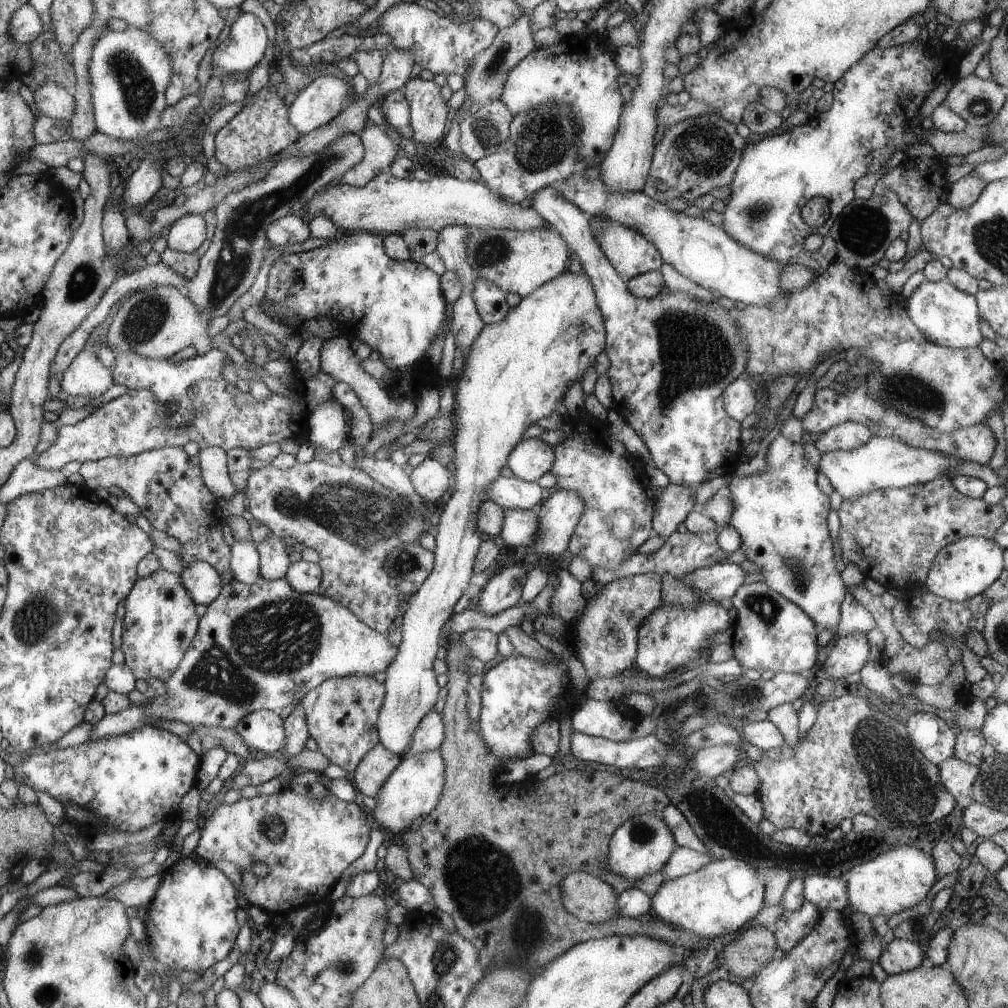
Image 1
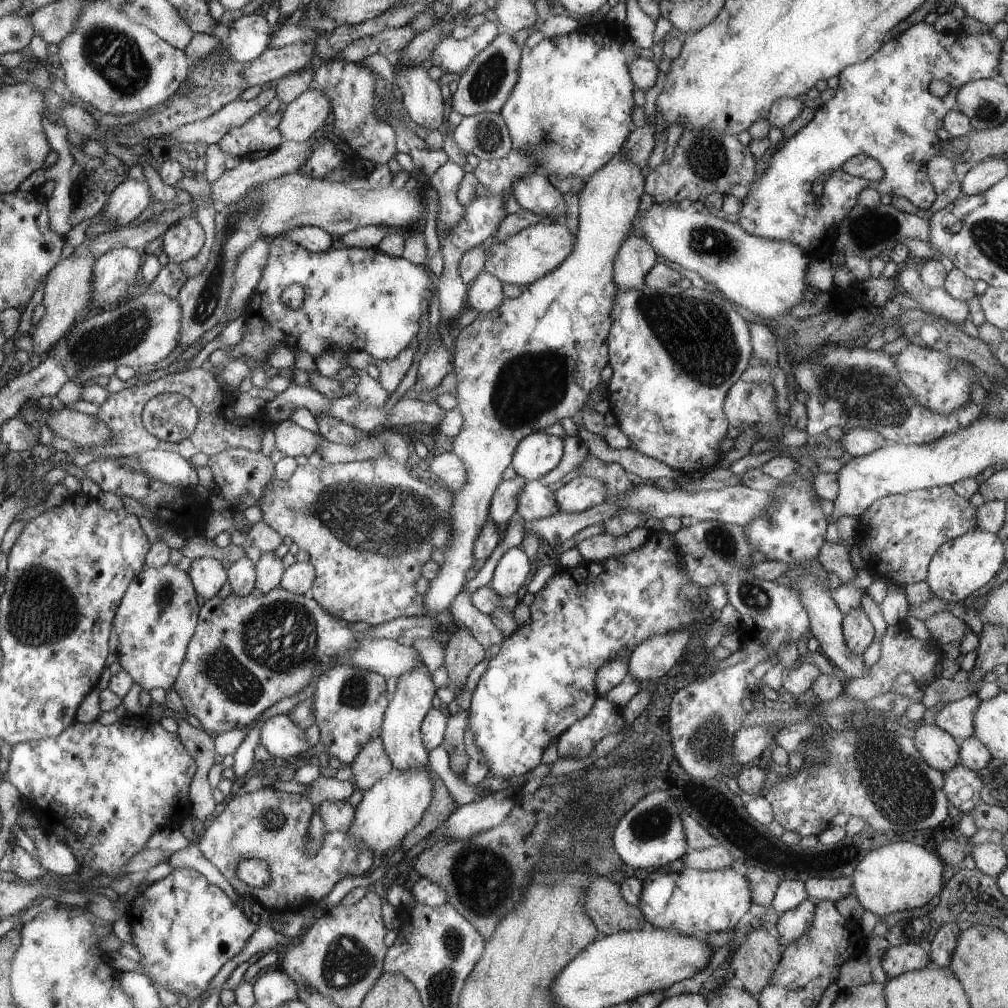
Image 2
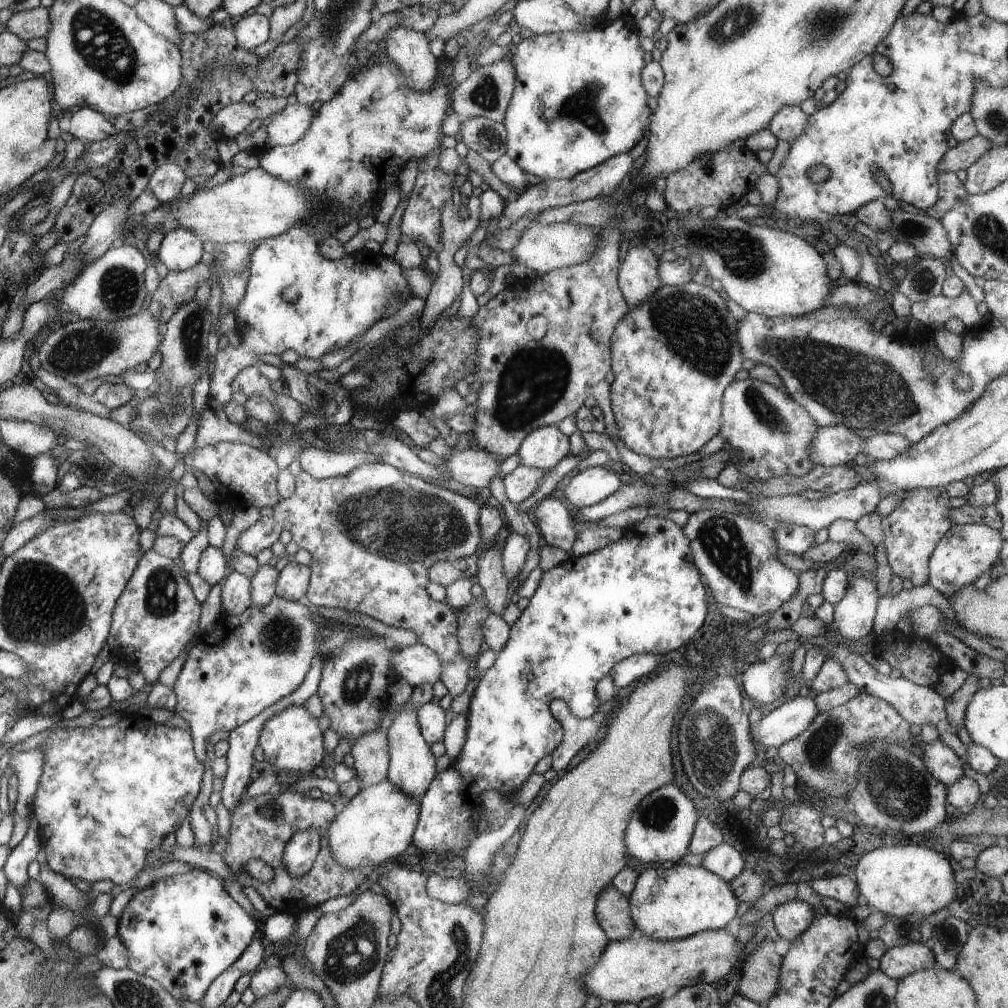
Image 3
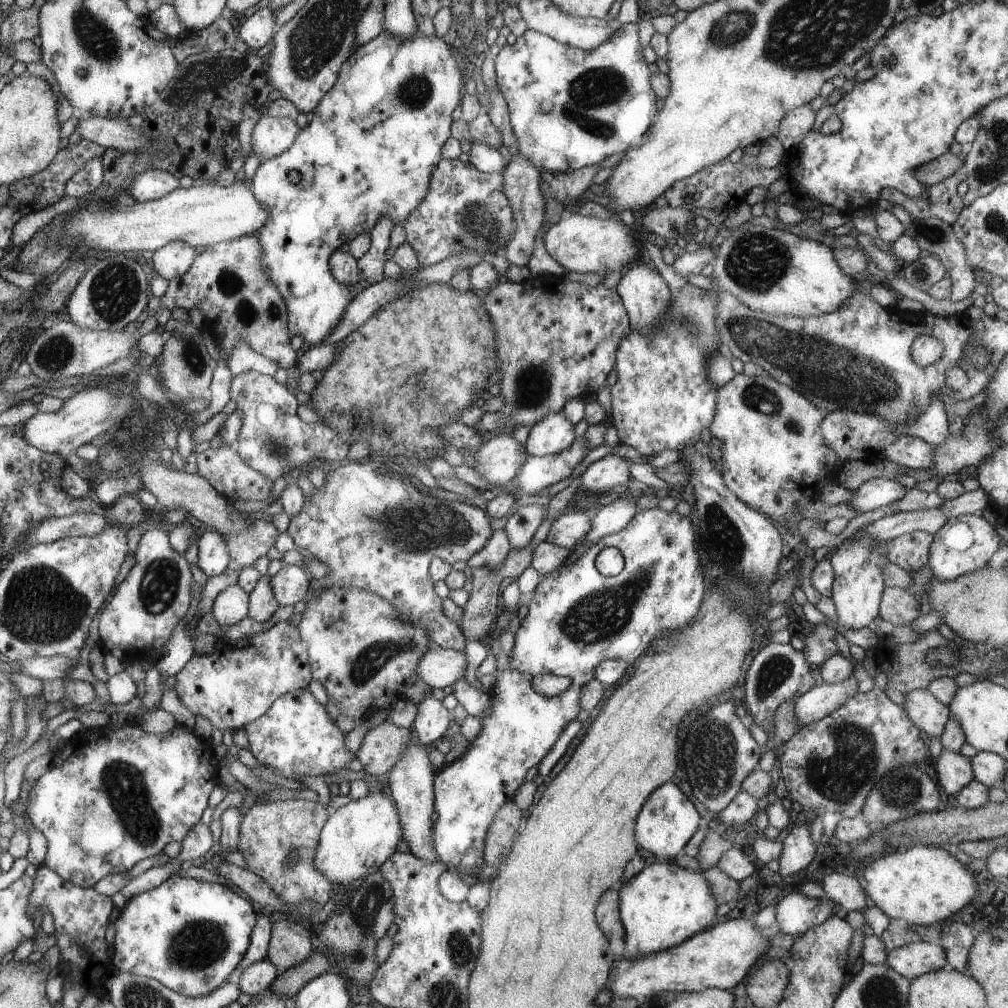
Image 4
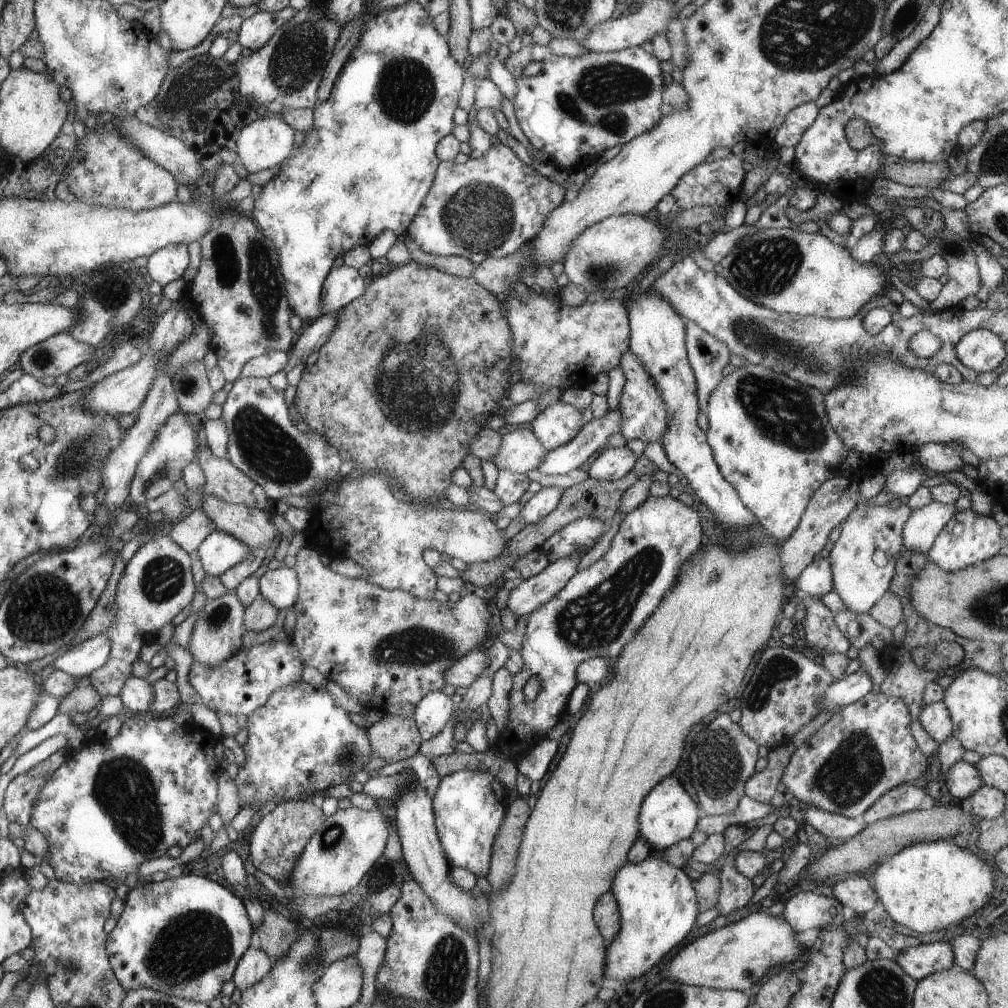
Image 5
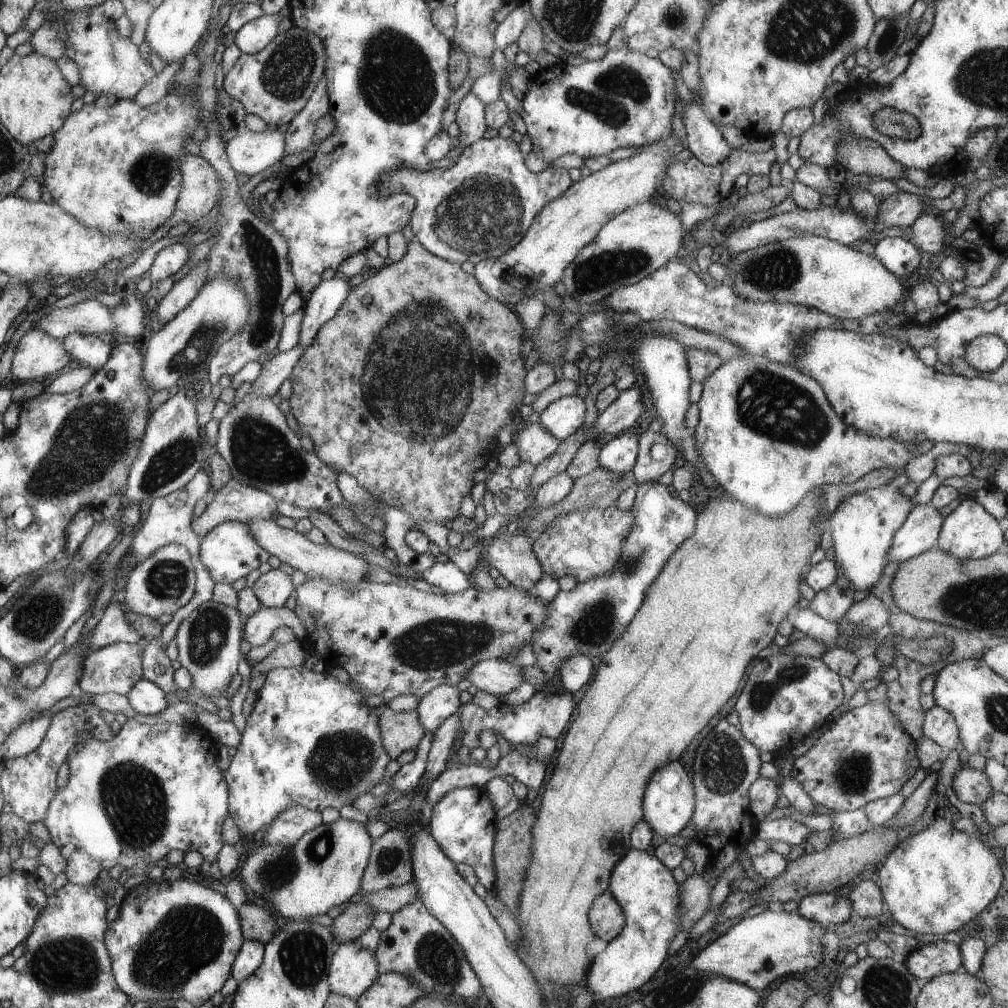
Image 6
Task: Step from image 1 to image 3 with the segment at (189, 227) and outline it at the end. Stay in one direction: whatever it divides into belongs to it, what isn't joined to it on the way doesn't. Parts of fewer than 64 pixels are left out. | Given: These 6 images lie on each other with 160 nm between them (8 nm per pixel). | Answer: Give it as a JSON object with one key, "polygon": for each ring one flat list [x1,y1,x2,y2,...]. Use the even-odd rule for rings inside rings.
{"polygon":[[174,228,160,244,156,260,160,260,169,271,186,271,201,263,203,240,188,228]]}

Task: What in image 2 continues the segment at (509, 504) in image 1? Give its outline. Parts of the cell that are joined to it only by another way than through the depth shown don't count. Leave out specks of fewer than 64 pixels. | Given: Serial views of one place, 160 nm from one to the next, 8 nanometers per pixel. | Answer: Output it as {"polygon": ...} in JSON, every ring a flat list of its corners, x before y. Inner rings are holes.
{"polygon":[[528,481,519,496,517,514,525,521,543,519,560,512,555,492,542,481]]}

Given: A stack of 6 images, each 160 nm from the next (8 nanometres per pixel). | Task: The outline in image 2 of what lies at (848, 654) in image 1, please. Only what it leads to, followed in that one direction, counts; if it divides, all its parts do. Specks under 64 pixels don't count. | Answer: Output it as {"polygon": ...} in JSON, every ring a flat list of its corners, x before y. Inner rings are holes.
{"polygon":[[861,606,843,616,841,629,849,649,857,655,873,643,875,628]]}

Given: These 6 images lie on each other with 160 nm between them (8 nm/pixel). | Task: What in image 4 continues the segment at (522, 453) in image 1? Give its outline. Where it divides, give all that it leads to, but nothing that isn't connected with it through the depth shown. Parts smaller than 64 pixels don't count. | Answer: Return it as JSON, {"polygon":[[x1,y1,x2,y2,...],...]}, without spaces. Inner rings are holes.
{"polygon":[[562,410,546,415,531,426,525,449,533,457,558,454,570,448,576,437,574,425]]}

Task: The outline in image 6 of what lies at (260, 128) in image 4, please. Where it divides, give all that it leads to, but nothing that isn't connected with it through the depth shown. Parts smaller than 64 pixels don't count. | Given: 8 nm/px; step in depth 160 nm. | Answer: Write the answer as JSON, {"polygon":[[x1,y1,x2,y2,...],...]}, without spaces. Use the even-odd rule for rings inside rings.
{"polygon":[[270,129,266,132,257,133,247,130,234,138,231,138,225,144,228,153,229,163,238,174,246,174,246,176,254,176,262,172,262,170,272,166,286,156,285,154,285,129]]}

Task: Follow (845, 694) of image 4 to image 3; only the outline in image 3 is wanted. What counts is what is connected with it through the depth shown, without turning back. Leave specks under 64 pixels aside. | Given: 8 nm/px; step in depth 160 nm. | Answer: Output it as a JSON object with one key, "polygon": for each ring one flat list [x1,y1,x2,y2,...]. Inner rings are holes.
{"polygon":[[798,695,759,720,753,741,777,749,805,731,818,713,811,695]]}

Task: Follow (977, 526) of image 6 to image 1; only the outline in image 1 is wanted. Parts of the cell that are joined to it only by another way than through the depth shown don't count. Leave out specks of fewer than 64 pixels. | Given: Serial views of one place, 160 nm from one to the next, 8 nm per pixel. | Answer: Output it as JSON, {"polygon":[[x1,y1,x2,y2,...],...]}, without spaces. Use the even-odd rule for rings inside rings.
{"polygon":[[966,537,947,544,934,558,925,587,940,598,962,602,986,592,1004,570,1003,552,996,541,982,537]]}

